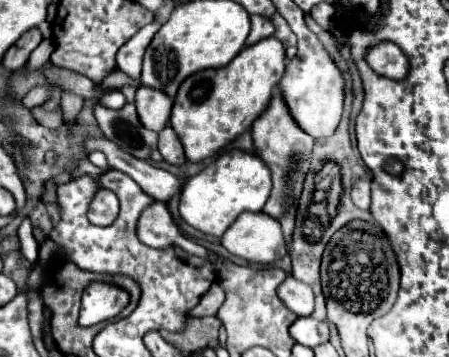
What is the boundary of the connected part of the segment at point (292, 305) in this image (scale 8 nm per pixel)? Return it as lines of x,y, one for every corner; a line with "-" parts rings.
292,275
278,289
280,299
288,309
292,309
298,317
308,317
314,311
314,293
308,285
292,279

